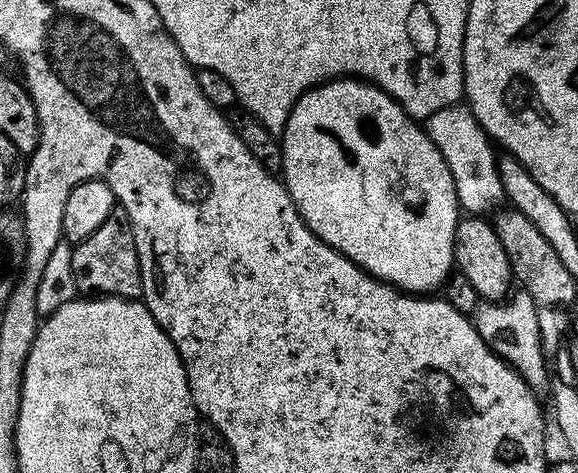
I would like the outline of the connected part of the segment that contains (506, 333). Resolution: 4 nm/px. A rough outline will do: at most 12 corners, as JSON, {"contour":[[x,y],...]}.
{"contour":[[524,291],[482,300],[474,329],[535,394],[552,374],[539,305]]}

